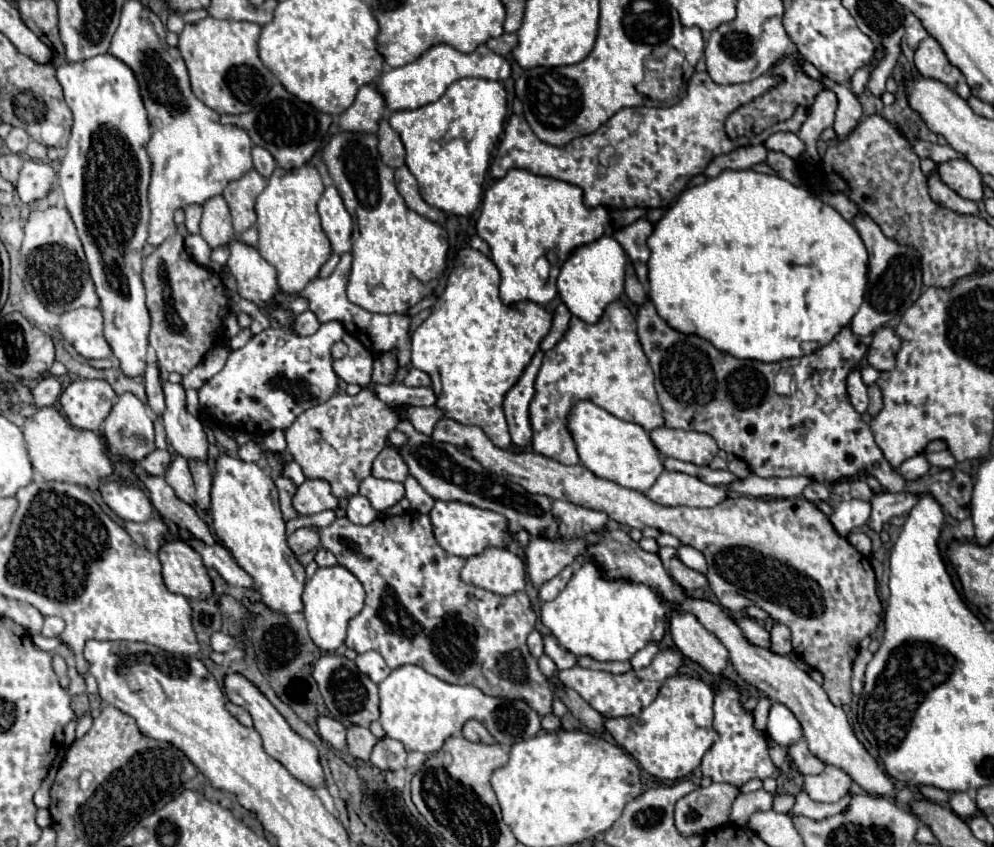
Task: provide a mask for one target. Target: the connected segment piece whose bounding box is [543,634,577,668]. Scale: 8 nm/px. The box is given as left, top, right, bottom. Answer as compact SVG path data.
M547 634L543 636L543 642L545 642L545 654L559 666L559 668L570 668L576 664L577 657L573 655L569 650L565 650L555 636Z

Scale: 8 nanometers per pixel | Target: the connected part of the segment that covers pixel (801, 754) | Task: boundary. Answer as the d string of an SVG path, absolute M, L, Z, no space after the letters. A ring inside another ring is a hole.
M801 738L797 744L793 744L793 746L789 748L789 754L791 754L791 758L793 758L797 770L799 770L803 776L809 776L809 774L811 774L811 776L821 774L823 768L825 768L825 764L809 752L807 742L805 742L803 738Z

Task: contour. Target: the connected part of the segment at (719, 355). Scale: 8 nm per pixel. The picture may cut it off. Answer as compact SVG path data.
M647 300L637 312L637 334L643 344L645 356L651 362L651 368L655 372L655 390L659 404L663 408L663 418L667 428L679 428L679 430L695 430L705 432L715 438L717 446L725 450L727 454L735 454L737 458L745 460L749 470L761 478L773 478L773 476L807 476L821 484L833 486L841 478L853 478L857 474L869 474L879 480L879 484L897 494L897 492L909 492L915 496L929 494L933 496L945 512L949 512L957 520L965 520L971 514L971 490L973 480L963 474L961 470L941 470L939 474L931 476L929 480L905 480L883 456L879 446L873 440L873 432L867 422L861 420L861 414L851 408L849 396L847 396L847 376L861 366L861 360L867 354L867 346L855 338L849 326L845 326L827 346L815 350L809 356L803 356L799 360L787 360L783 362L783 368L791 372L791 384L789 384L789 396L783 398L773 390L773 378L779 372L781 364L765 364L757 360L739 360L731 354L725 354L717 350L711 342L699 338L681 334L665 324L663 318L655 312L655 306Z

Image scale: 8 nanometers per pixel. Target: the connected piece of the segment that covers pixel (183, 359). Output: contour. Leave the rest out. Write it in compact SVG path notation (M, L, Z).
M169 236L159 248L155 248L147 260L143 262L143 284L147 292L147 310L151 314L151 330L149 344L155 348L159 366L167 372L177 372L181 376L189 374L205 356L205 352L213 346L215 336L221 330L223 318L229 314L229 300L225 294L219 294L217 288L223 286L219 274L209 268L195 264L189 258L183 258L183 236Z

